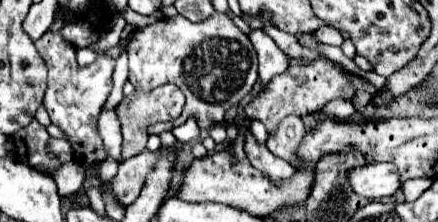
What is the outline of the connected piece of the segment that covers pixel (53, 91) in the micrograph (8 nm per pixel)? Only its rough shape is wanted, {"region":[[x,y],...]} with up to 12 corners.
{"region":[[46,31],[36,49],[48,67],[46,111],[86,173],[64,199],[102,185],[108,157],[98,117],[116,61],[76,63],[75,47]]}

